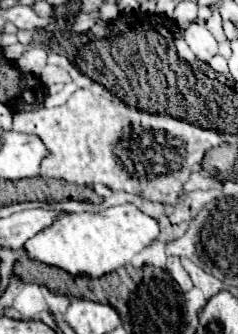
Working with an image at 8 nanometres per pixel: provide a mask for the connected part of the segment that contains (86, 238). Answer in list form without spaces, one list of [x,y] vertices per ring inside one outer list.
[[[133,204],[113,206],[99,212],[79,212],[79,214],[63,214],[51,226],[37,232],[29,238],[23,248],[29,258],[63,268],[73,276],[91,276],[99,278],[121,266],[127,266],[133,256],[137,256],[143,248],[147,248],[159,236],[157,220],[139,212]]]

